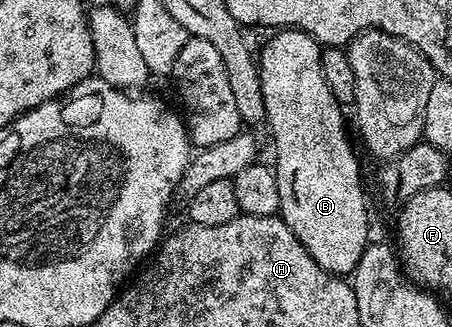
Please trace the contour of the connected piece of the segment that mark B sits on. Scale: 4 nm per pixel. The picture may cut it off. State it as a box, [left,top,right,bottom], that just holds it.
[258,29,368,276]

